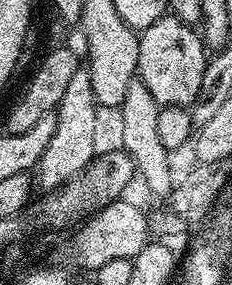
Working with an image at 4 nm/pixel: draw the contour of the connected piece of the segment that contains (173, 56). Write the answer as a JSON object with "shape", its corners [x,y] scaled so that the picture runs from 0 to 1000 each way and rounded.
{"shape":[[[690,56],[651,91],[603,102],[599,218],[591,267],[651,316],[651,344],[698,379],[772,372],[815,379],[853,361],[871,326],[875,246],[892,207],[892,172],[853,102],[797,84],[763,56]]]}

